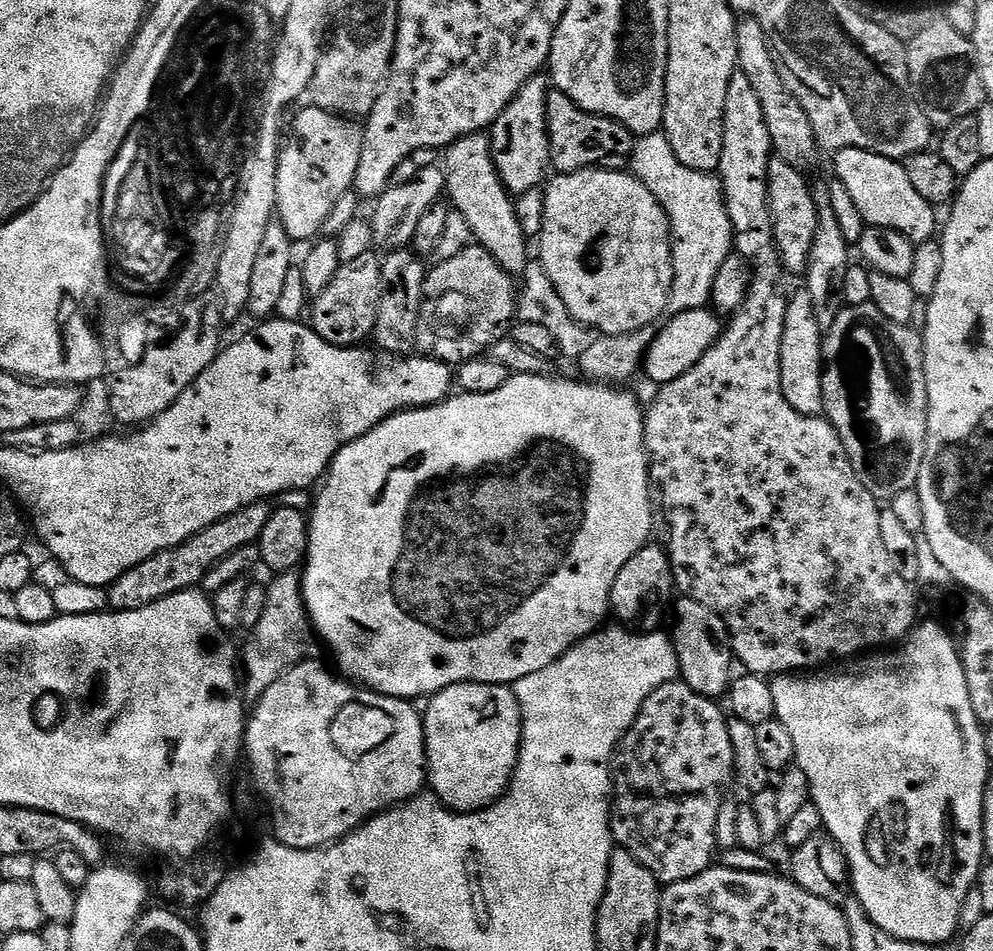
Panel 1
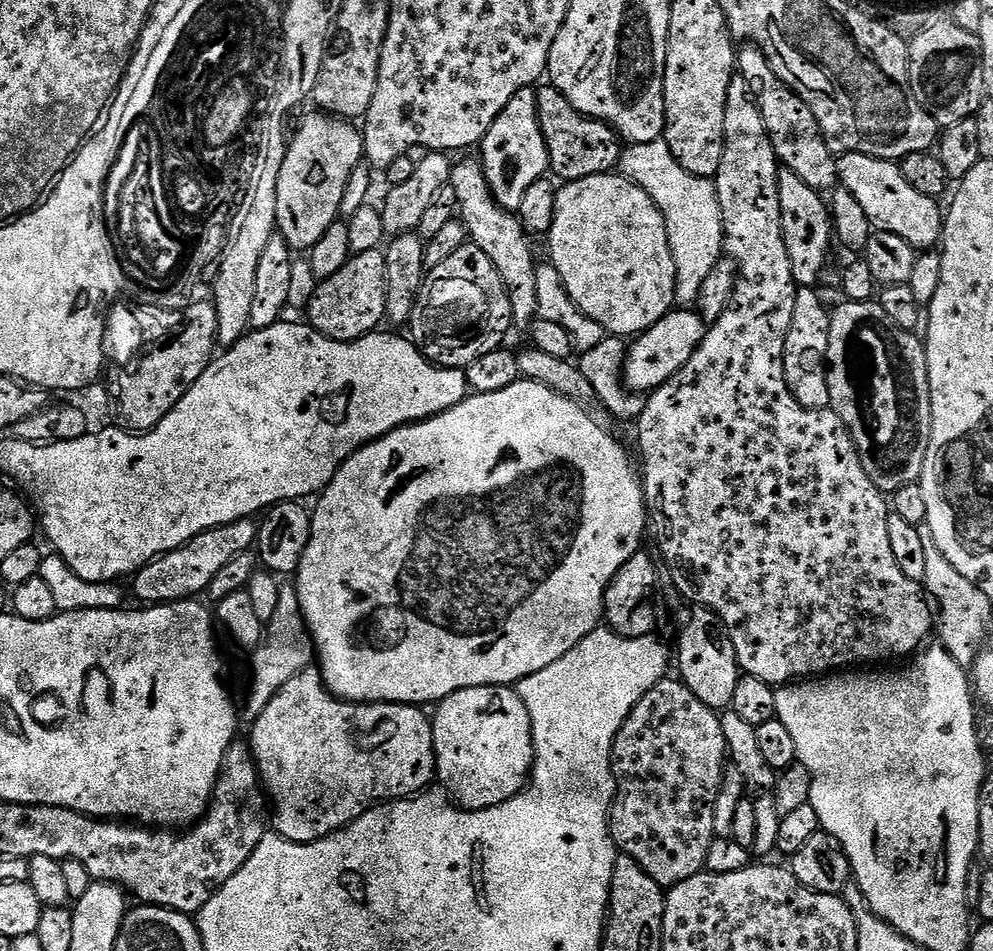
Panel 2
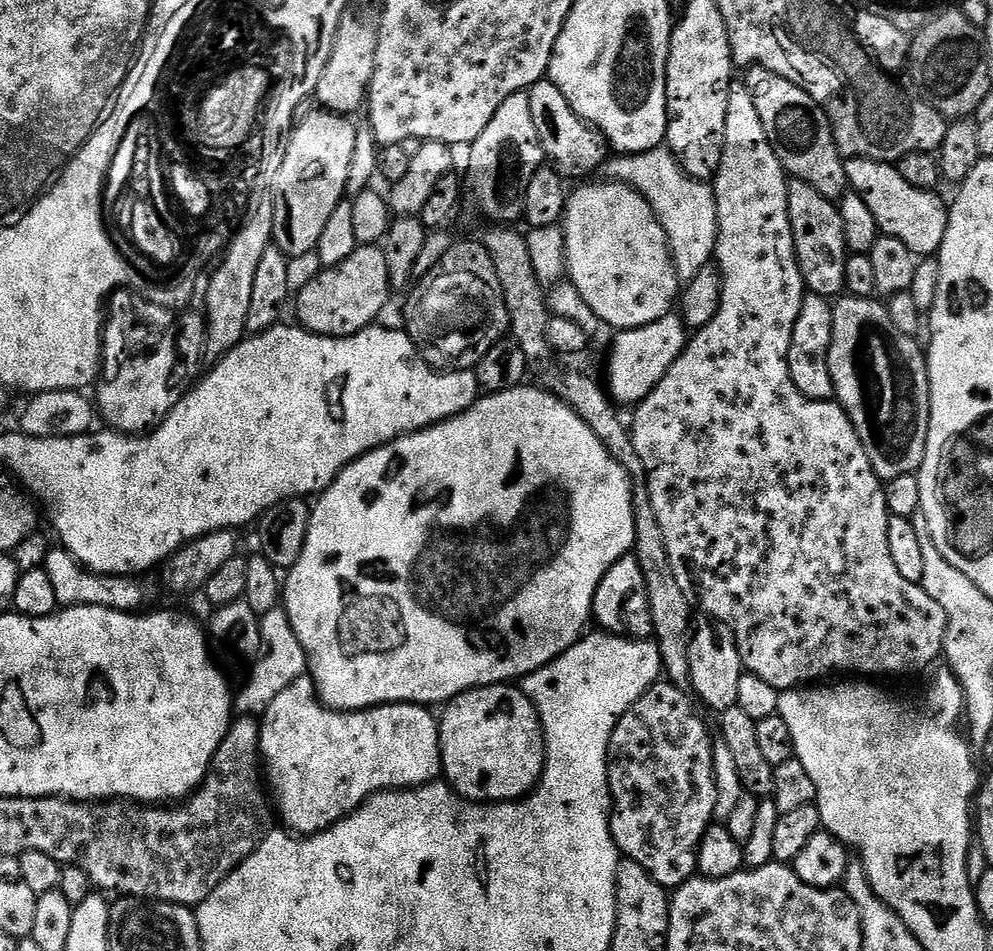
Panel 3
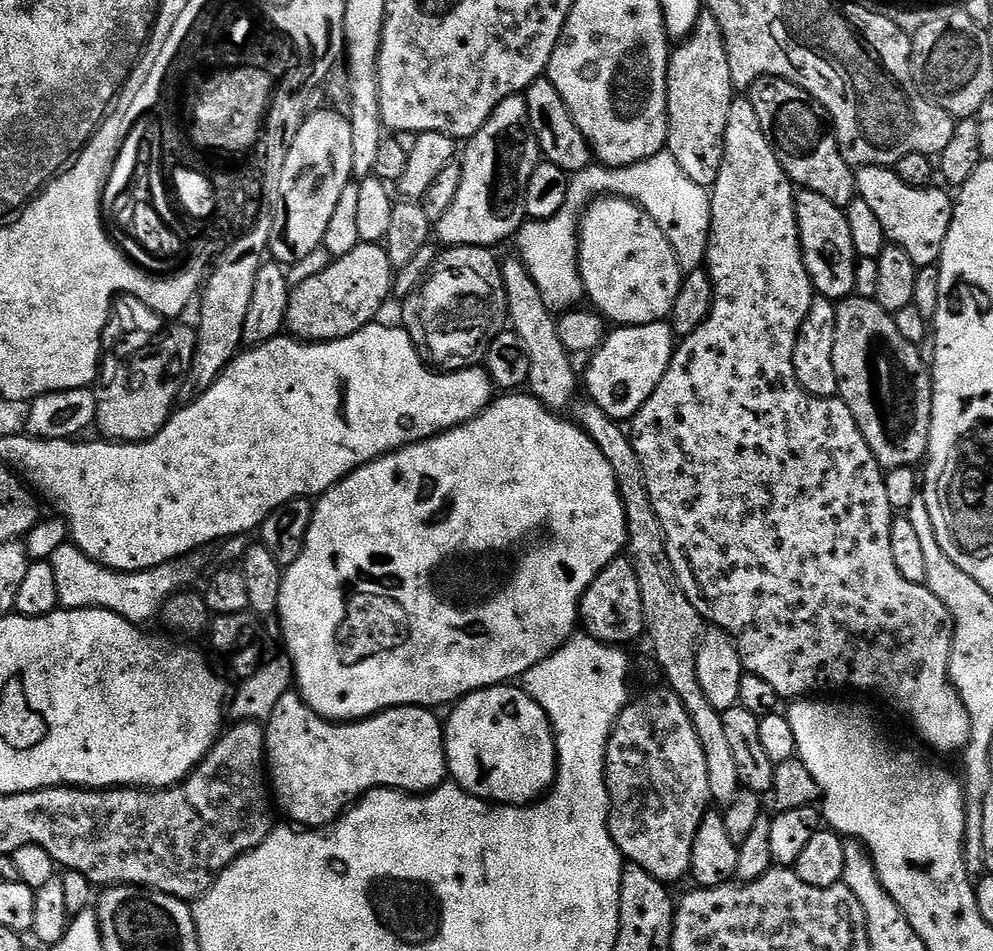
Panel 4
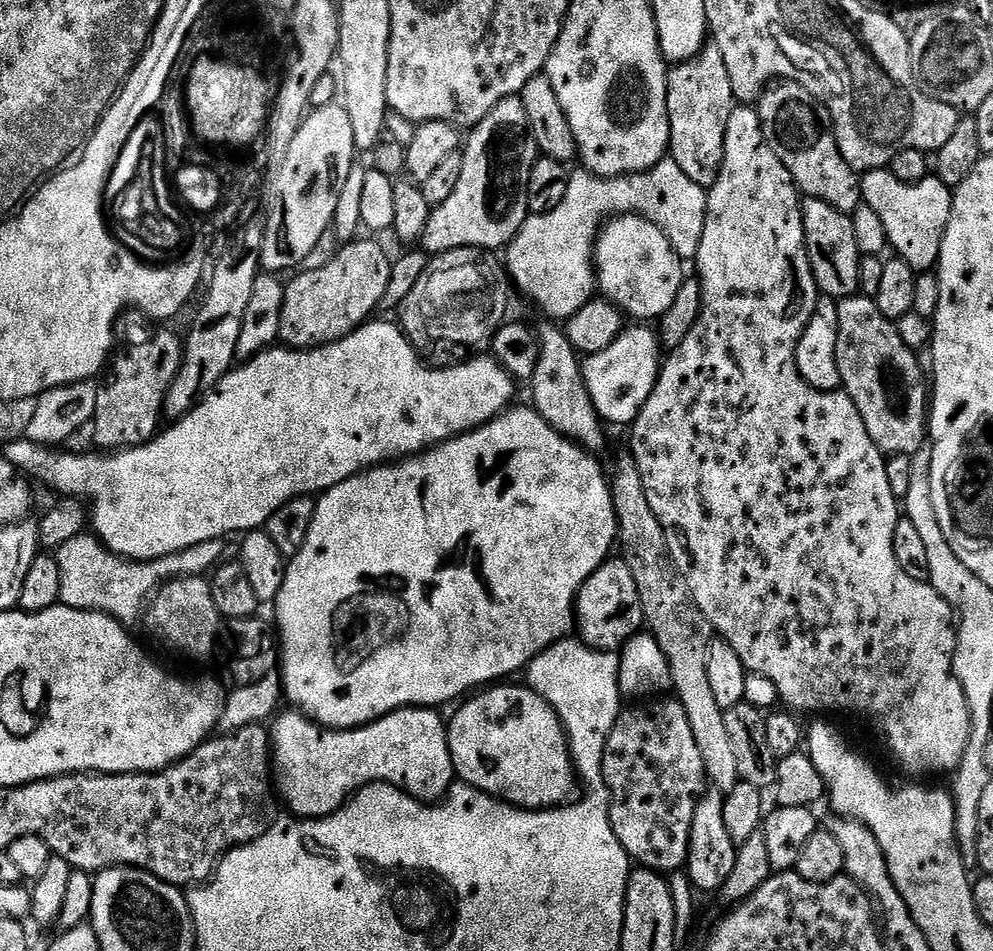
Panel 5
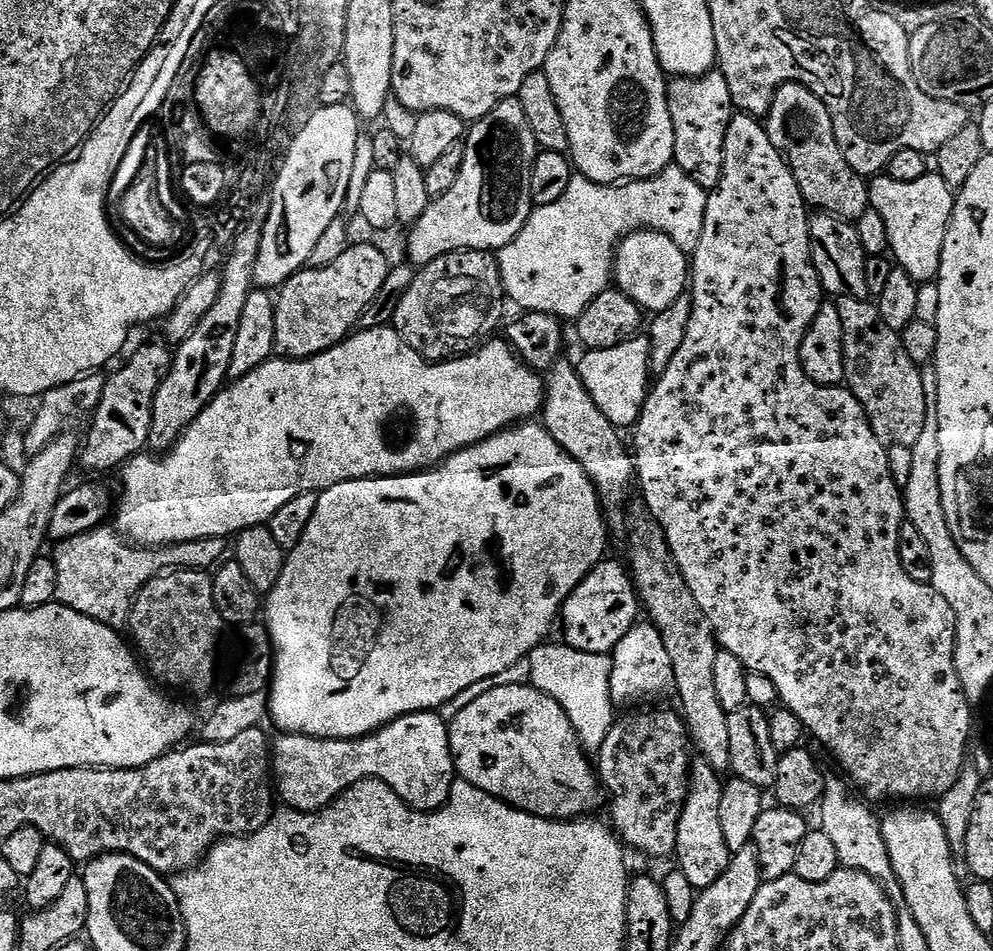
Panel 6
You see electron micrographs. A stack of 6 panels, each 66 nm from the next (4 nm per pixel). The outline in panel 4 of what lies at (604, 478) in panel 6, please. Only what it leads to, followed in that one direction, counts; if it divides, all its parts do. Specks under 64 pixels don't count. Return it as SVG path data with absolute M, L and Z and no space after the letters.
M519 258L504 260L500 265L502 282L506 290L506 302L508 303L508 319L511 331L518 334L518 338L524 347L524 353L528 355L528 383L531 395L535 396L549 412L557 414L571 409L577 399L576 380L578 384L578 372L572 365L573 357L562 346L562 338L558 338L557 317L552 316L549 301L542 298L542 290L530 278L530 270Z

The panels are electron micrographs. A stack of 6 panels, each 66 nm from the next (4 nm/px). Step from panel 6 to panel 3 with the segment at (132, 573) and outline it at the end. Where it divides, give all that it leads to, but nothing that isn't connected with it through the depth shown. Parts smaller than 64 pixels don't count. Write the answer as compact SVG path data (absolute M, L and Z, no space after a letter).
M62 546L53 547L49 551L43 568L46 570L46 574L50 574L50 583L54 586L58 605L66 608L98 606L99 608L109 608L115 612L136 614L147 609L149 607L147 604L156 596L155 590L144 581L147 579L136 576L104 576L100 572L89 572Z

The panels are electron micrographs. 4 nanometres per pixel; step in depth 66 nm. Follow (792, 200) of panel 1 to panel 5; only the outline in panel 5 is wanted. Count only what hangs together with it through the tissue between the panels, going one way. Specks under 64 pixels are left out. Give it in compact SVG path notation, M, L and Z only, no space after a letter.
M805 199L802 204L804 241L810 258L816 287L825 296L843 298L860 292L859 266L862 257L858 250L858 238L854 235L851 215L839 212L821 200Z

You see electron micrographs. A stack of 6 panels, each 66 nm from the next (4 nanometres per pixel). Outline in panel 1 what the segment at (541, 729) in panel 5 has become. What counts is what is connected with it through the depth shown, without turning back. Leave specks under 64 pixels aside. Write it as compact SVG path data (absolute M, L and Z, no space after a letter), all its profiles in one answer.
M455 684L454 686L446 686L441 692L436 693L427 701L427 704L428 709L423 709L422 715L424 718L424 745L428 755L427 783L430 785L431 791L454 812L481 812L483 808L489 808L508 791L508 784L512 781L512 775L520 757L520 740L524 729L524 718L520 714L520 703L516 700L515 691L502 684Z

